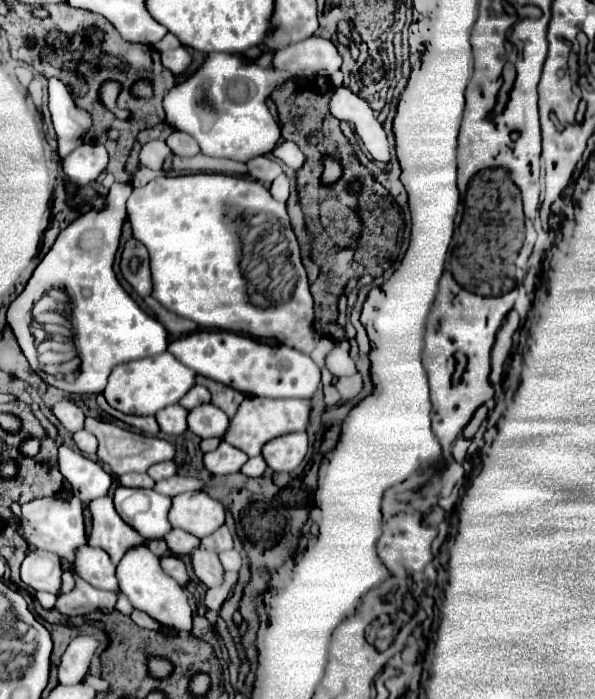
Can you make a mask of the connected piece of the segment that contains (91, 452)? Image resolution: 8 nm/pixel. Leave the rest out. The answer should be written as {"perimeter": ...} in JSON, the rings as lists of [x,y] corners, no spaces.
{"perimeter":[[[76,431],[74,435],[72,435],[72,439],[74,439],[74,443],[76,443],[76,447],[86,455],[86,457],[90,457],[90,459],[96,459],[96,439],[94,439],[94,435],[90,435],[88,431]]]}

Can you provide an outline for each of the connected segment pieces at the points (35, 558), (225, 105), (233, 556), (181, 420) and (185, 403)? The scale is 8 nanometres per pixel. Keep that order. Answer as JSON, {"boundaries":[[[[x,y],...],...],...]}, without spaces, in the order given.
{"boundaries":[[[[30,551],[20,565],[20,579],[34,591],[58,593],[60,589],[60,557],[48,551]]],[[[210,53],[188,81],[166,95],[166,119],[178,131],[192,135],[202,153],[246,163],[252,157],[270,153],[280,141],[280,127],[270,117],[266,99],[286,79],[290,79],[290,73],[284,69],[262,69],[242,55]]],[[[234,549],[232,551],[222,551],[218,553],[220,555],[220,561],[222,561],[222,567],[224,571],[238,571],[240,569],[240,553],[236,553]]],[[[170,405],[170,407],[156,413],[156,421],[158,421],[162,433],[166,433],[166,435],[182,435],[188,429],[186,415],[188,415],[188,411],[182,409],[180,405]]],[[[194,385],[180,401],[178,401],[182,407],[186,409],[192,409],[192,407],[198,407],[202,403],[210,403],[210,391],[202,385]]]]}

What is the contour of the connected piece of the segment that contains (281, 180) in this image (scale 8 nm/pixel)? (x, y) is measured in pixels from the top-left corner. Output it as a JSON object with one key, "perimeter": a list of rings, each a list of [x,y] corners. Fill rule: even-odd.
{"perimeter":[[[280,175],[278,179],[272,181],[270,185],[270,193],[274,199],[278,201],[286,201],[288,199],[288,191],[290,191],[290,183],[288,183],[288,177],[286,175]]]}

